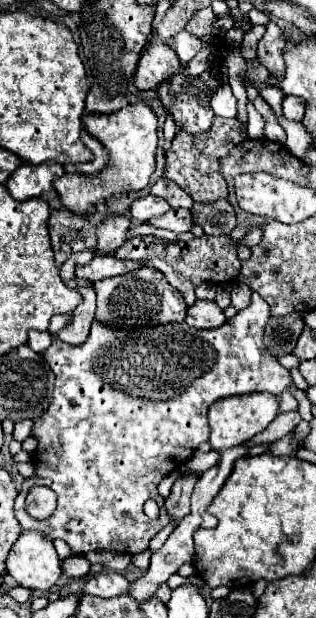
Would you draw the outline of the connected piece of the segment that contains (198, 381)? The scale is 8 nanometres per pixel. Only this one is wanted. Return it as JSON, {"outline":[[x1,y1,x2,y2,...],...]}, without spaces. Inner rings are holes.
{"outline":[[252,292,250,306,214,330,196,330,186,322,154,328,112,330,94,322,90,336,82,346,70,346,62,340,54,340,42,354,56,374,54,398,42,418,34,420,32,428,32,434,40,442,38,450,32,454,36,474,24,480,16,498,16,518,22,530,42,532,50,540,60,538,70,546,72,554,86,554,102,548,124,554,144,552,150,538,170,522,164,498,158,494,158,484,170,472,180,470,194,456,198,446,208,440,208,408,216,400,228,396,252,392,270,392,278,396,292,382,290,370,286,370,268,348,264,348,268,318,270,306,262,300,262,296,258,296,258,292],[36,484,48,486,58,494,58,508,46,520,34,520,24,510,26,494],[150,498,160,506,158,520,144,514,144,504]]}

